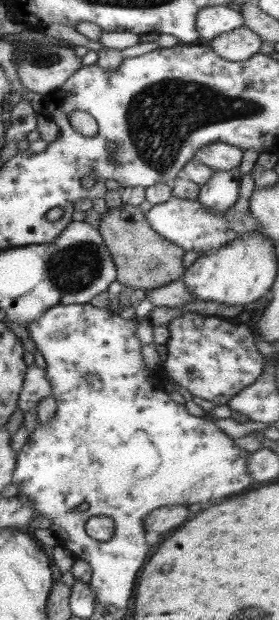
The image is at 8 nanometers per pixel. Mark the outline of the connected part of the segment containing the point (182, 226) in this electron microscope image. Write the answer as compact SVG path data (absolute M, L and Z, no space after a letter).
M253 174L243 175L237 202L229 210L225 210L221 214L209 212L197 200L181 199L173 196L165 202L153 205L146 213L146 218L151 228L157 234L169 240L169 242L173 242L174 245L185 249L185 252L193 250L199 256L205 255L209 251L219 249L225 243L229 243L245 233L253 233L253 231L260 232L261 224L259 224L257 218L250 212L249 196L251 196L251 192L255 188L256 184Z

